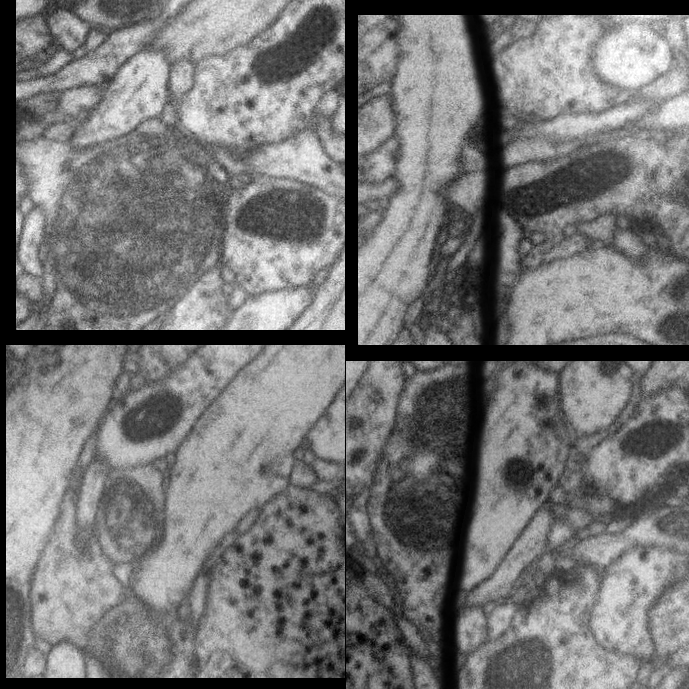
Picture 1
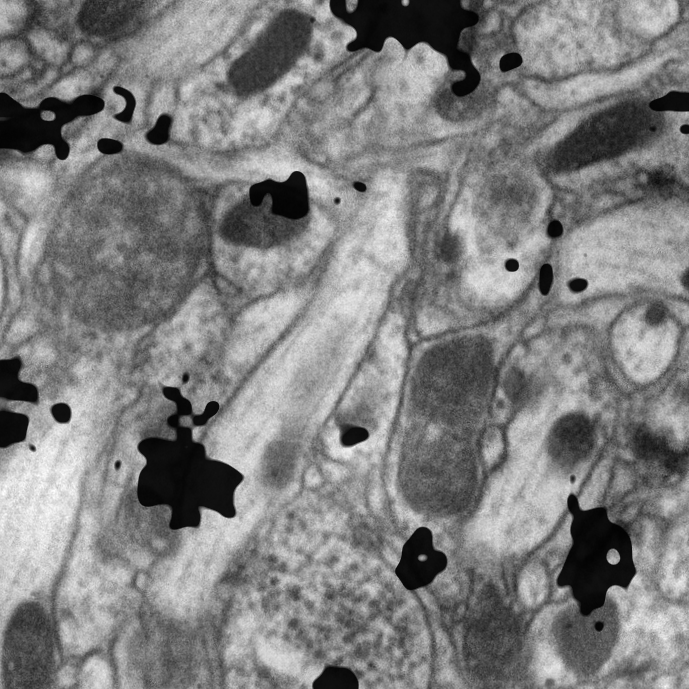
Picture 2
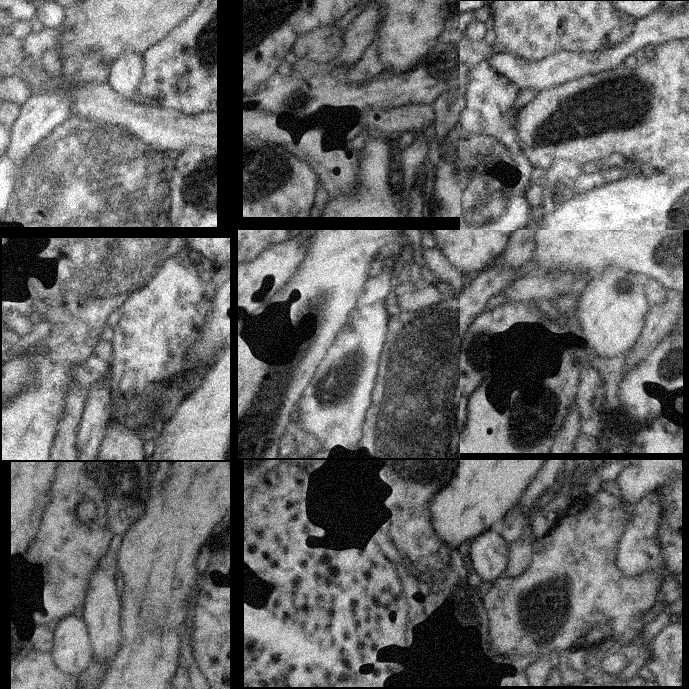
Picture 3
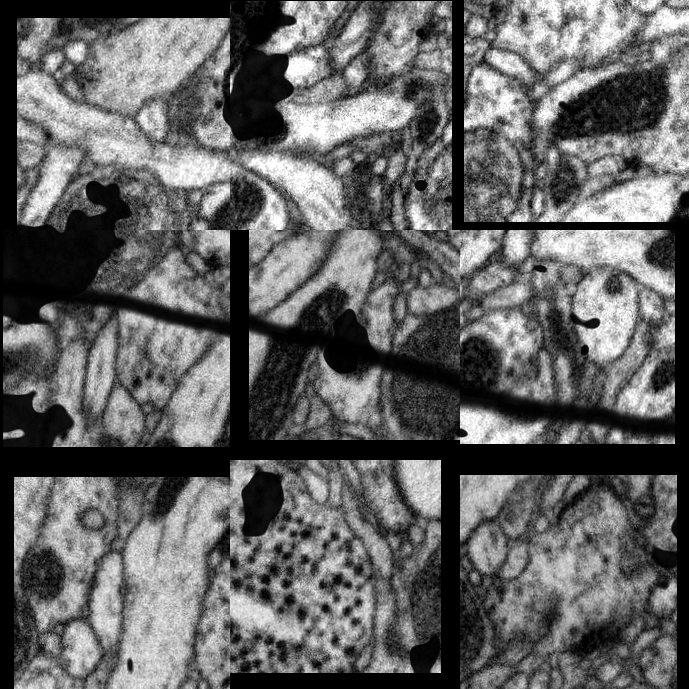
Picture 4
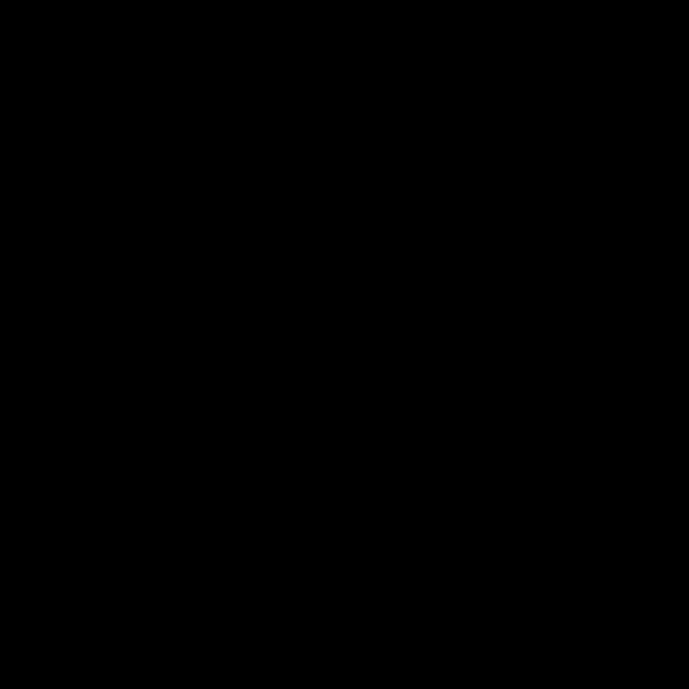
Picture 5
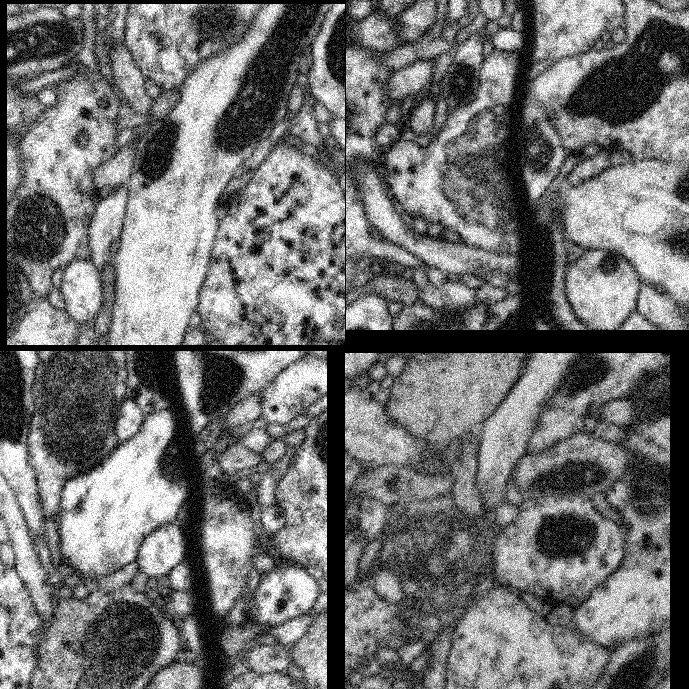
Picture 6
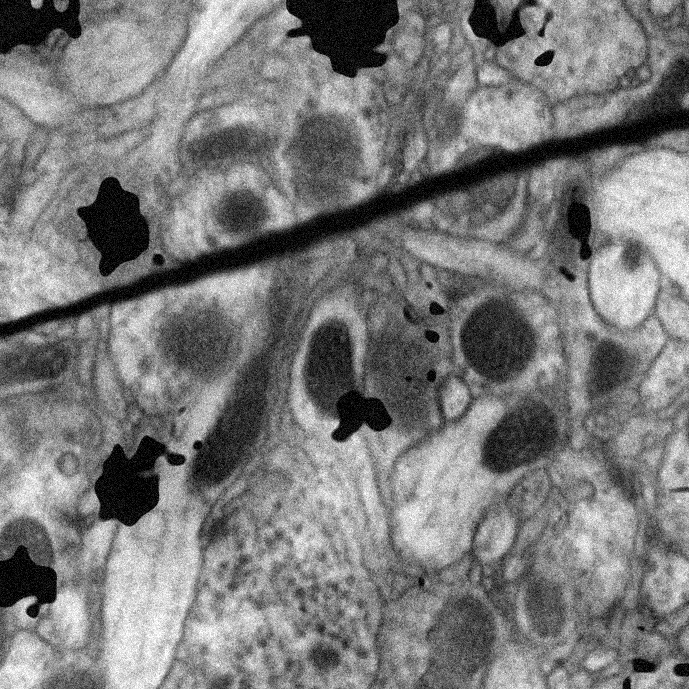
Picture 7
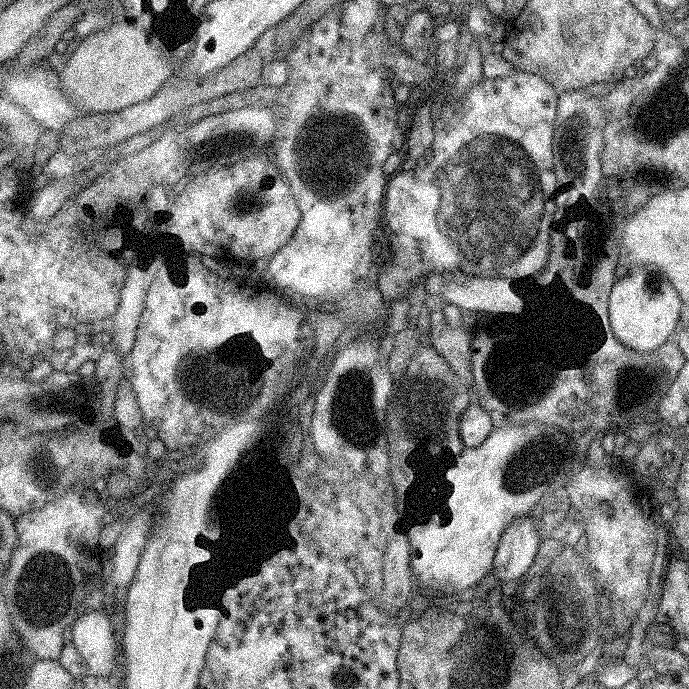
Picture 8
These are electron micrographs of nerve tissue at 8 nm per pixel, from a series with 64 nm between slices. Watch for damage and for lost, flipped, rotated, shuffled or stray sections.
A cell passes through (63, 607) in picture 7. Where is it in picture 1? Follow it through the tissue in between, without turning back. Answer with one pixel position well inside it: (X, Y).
(65, 672)

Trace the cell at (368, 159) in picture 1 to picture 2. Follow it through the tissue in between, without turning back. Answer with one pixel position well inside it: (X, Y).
(365, 127)

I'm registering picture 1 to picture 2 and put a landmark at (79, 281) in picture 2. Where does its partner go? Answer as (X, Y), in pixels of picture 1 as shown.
(81, 264)

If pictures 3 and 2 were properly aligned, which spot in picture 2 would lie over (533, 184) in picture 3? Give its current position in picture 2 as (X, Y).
(557, 205)

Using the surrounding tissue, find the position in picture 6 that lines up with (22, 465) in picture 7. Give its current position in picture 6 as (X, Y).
(37, 140)

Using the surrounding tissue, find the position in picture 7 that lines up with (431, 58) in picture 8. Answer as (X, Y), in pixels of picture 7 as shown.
(423, 59)

